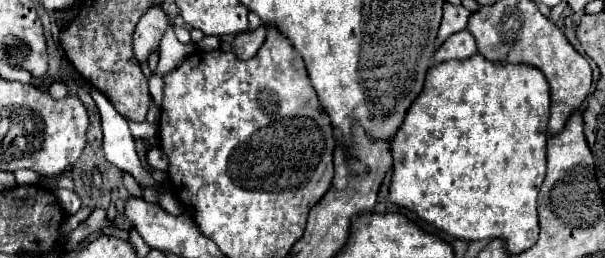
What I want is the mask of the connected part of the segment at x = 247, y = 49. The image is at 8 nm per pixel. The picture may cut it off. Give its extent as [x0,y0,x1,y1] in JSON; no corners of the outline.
[232,26,266,60]

